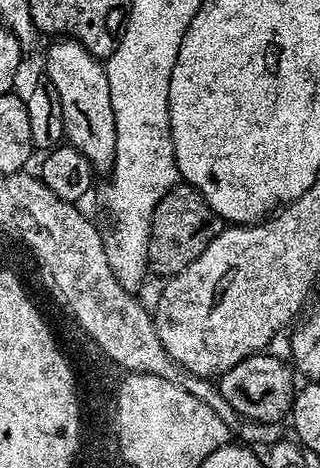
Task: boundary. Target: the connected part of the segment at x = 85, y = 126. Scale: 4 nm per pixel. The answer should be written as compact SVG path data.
M56 39L48 49L47 80L58 87L62 99L62 123L67 144L74 146L86 159L90 159L97 174L111 174L112 165L116 162L116 123L114 107L110 103L112 82L108 80L107 68L77 41Z

